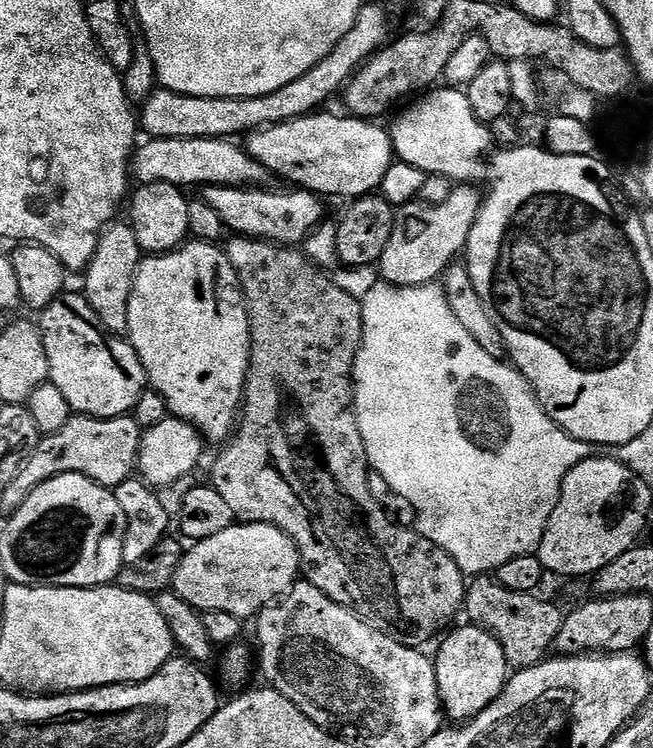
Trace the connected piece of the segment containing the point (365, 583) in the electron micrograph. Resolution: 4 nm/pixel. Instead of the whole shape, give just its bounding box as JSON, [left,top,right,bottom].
[211,234,466,642]

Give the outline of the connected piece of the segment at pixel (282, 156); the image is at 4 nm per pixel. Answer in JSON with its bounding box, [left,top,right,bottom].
[246,110,394,198]

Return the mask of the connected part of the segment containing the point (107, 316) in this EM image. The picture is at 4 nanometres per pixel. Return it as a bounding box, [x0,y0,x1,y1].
[82,222,142,334]

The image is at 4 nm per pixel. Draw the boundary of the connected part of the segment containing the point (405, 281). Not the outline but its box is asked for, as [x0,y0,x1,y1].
[378,186,482,288]

